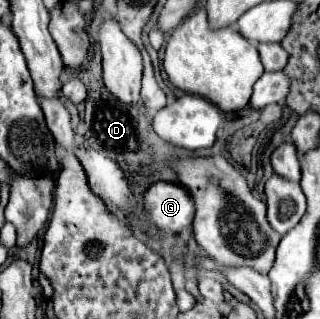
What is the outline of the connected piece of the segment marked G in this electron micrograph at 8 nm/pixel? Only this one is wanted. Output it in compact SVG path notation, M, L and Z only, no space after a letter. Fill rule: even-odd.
M156 182L144 194L144 208L156 228L178 234L192 226L196 204L190 192L176 182Z

